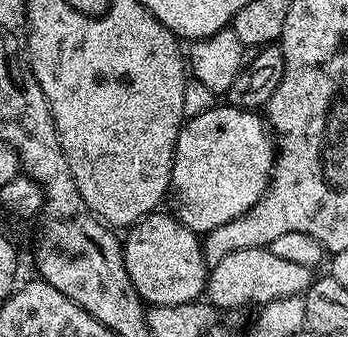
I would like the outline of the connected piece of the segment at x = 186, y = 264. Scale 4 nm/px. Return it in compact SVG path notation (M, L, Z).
M162 213L147 214L125 231L122 255L128 268L128 276L143 303L150 306L171 306L199 301L206 289L208 273L199 235L178 221L173 213Z

